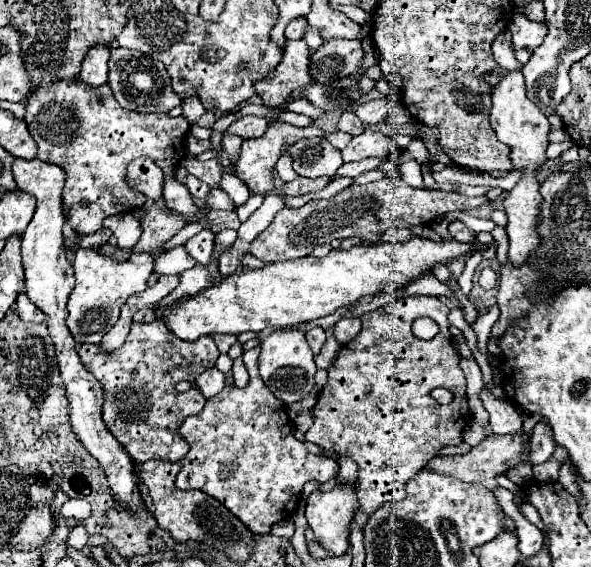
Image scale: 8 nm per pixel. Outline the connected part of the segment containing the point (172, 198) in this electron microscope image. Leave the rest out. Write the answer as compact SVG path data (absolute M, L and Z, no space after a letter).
M80 77L74 79L58 79L46 85L38 85L28 99L26 99L26 115L24 121L30 129L30 135L38 143L38 159L48 161L54 165L60 165L66 171L66 185L62 189L62 199L70 207L68 223L82 235L96 233L102 229L104 217L128 213L136 207L142 207L146 197L134 189L130 189L124 181L126 165L136 157L150 157L154 159L160 169L164 171L164 201L170 209L192 215L198 211L198 207L192 203L192 195L186 185L178 183L174 179L174 169L180 163L180 159L186 155L186 133L190 129L190 123L180 117L170 117L168 113L136 113L122 109L118 101L112 95L112 89L108 85L102 87L88 87L80 81Z

